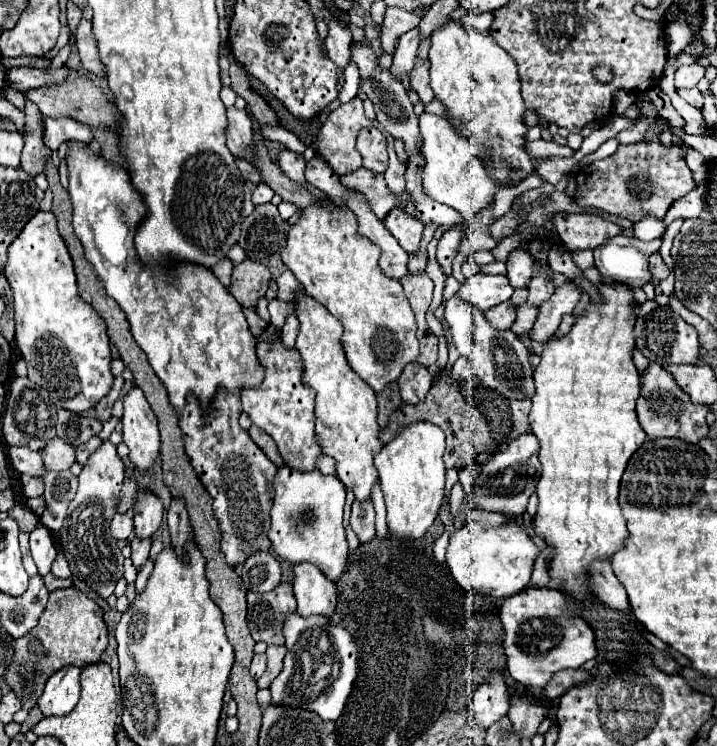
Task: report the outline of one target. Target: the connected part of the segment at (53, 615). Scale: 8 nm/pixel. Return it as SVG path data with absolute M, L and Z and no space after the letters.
M77 588L53 590L45 612L39 618L39 624L27 632L23 638L13 642L13 662L5 672L5 682L17 694L23 704L23 710L29 710L37 704L43 694L47 678L63 666L87 666L99 662L103 650L107 648L107 626L103 622L101 608L81 594Z

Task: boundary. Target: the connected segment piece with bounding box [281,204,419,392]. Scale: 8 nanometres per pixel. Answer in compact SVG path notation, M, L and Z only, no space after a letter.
M313 204L303 210L301 220L291 226L287 234L289 242L281 252L283 262L289 270L295 270L295 278L305 286L307 296L315 298L323 304L345 328L343 332L343 350L349 360L349 366L375 390L381 392L387 384L395 382L403 368L409 362L415 362L419 356L417 342L417 322L415 314L405 298L401 282L395 278L387 278L383 270L379 270L379 248L357 232L357 218L345 206L321 206Z

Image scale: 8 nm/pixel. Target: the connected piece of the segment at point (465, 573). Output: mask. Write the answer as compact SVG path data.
M467 522L449 538L447 566L463 588L493 598L509 598L527 588L537 556L539 548L531 542L529 534L515 524L483 528L477 522Z

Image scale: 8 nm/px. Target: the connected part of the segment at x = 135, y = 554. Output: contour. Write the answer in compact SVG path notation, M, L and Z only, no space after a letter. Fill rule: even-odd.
M135 538L135 540L131 540L131 562L133 562L133 566L137 568L137 570L141 570L143 568L143 564L147 562L147 558L149 558L149 548L151 548L151 542L149 540L139 540L139 538Z

